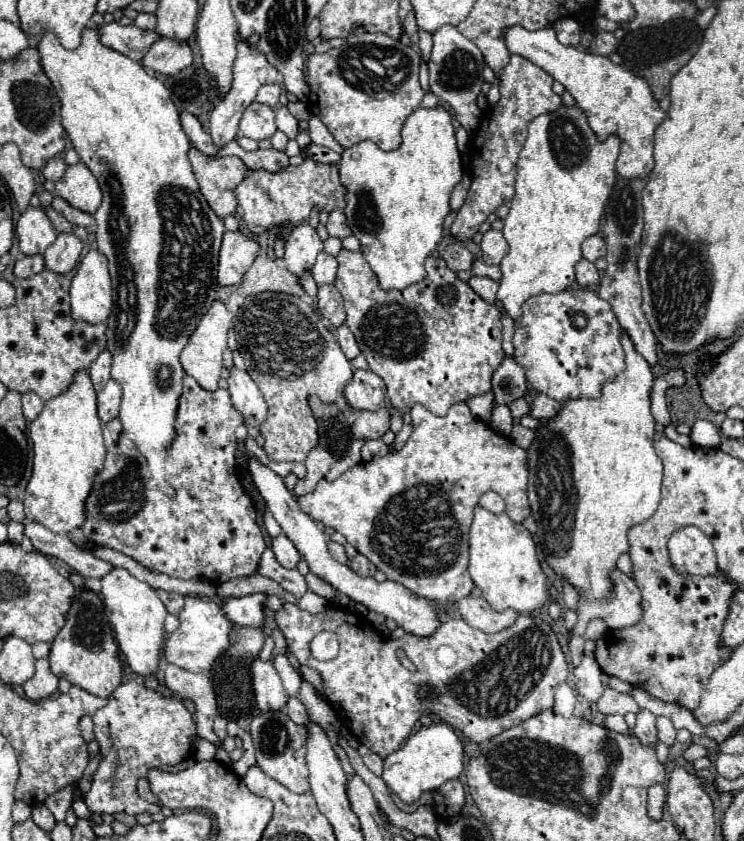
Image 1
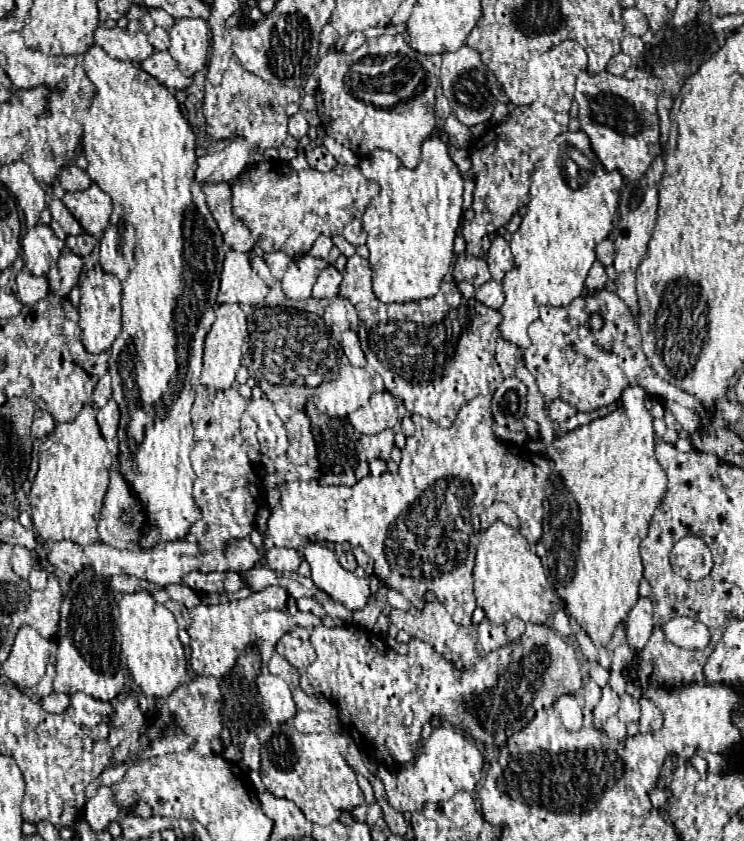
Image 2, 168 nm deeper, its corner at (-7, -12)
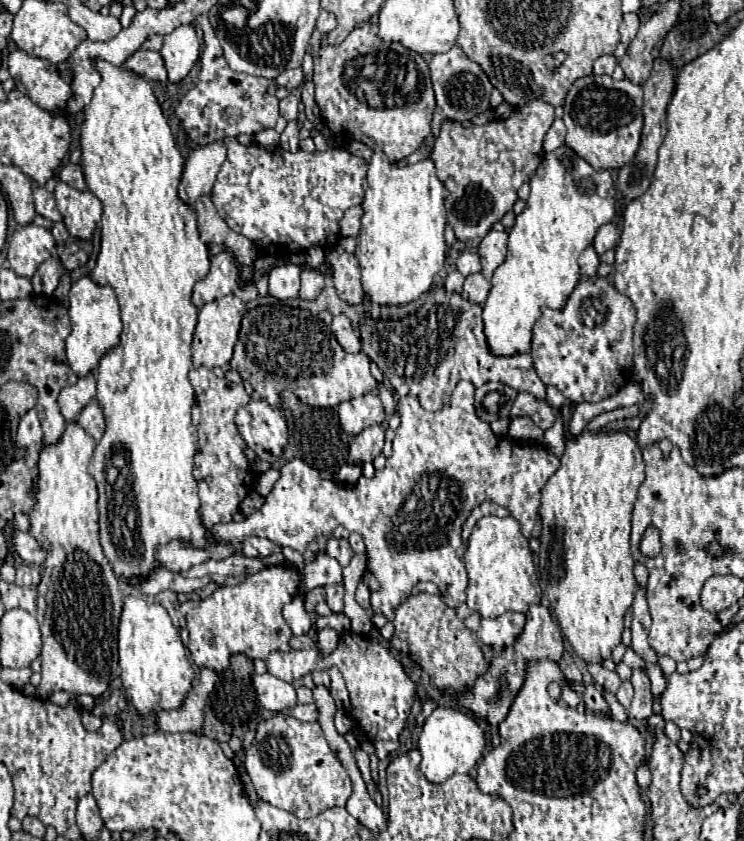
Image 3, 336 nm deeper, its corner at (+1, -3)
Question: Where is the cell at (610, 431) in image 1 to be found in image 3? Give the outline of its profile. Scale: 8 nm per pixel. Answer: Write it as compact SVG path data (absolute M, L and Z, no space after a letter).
M584 431L578 437L568 437L566 439L566 451L562 455L562 465L560 469L548 479L548 483L542 489L542 499L540 499L540 517L542 517L542 535L540 535L540 553L538 553L538 571L542 581L546 583L546 593L550 599L550 605L558 617L560 629L566 635L568 643L572 645L574 653L586 661L586 663L602 663L604 659L610 659L614 647L620 643L622 629L624 629L624 613L634 601L634 593L638 589L638 583L634 579L634 559L630 553L630 519L632 519L632 507L636 501L636 491L644 479L644 459L642 459L642 449L634 437L628 433L616 431L616 433L598 433L598 431Z

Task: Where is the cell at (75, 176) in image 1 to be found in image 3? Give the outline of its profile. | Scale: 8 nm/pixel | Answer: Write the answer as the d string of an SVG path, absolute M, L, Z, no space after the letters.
M58 179L56 189L56 205L64 217L64 225L68 233L76 239L90 241L92 233L102 217L102 203L90 191L78 191Z

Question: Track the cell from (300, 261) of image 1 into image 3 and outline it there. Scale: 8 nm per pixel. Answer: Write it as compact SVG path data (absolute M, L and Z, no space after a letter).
M282 265L270 271L268 275L268 295L274 299L296 299L298 297L298 275L302 273L302 267L298 265Z

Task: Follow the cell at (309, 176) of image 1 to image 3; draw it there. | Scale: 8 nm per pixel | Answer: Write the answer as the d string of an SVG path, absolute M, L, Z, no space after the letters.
M226 137L224 147L228 151L226 161L218 173L216 185L212 189L212 201L228 223L228 227L236 233L248 237L258 249L266 249L276 255L298 253L310 247L332 249L340 239L340 219L346 209L360 205L362 195L366 191L366 169L368 163L362 157L348 153L346 149L330 149L330 151L284 151L282 147L266 149L262 145L240 145L236 137Z

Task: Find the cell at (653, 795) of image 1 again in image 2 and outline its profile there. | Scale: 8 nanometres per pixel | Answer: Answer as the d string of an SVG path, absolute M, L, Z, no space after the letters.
M654 788L654 792L650 794L650 800L652 800L652 806L656 810L664 810L664 806L668 802L668 790L666 788Z

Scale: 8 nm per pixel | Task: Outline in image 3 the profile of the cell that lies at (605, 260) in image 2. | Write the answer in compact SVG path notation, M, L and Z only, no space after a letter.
M608 223L608 225L600 227L598 233L596 233L596 237L594 237L594 249L596 249L596 253L602 255L608 249L614 249L616 243L618 243L618 237L620 237L618 223Z

